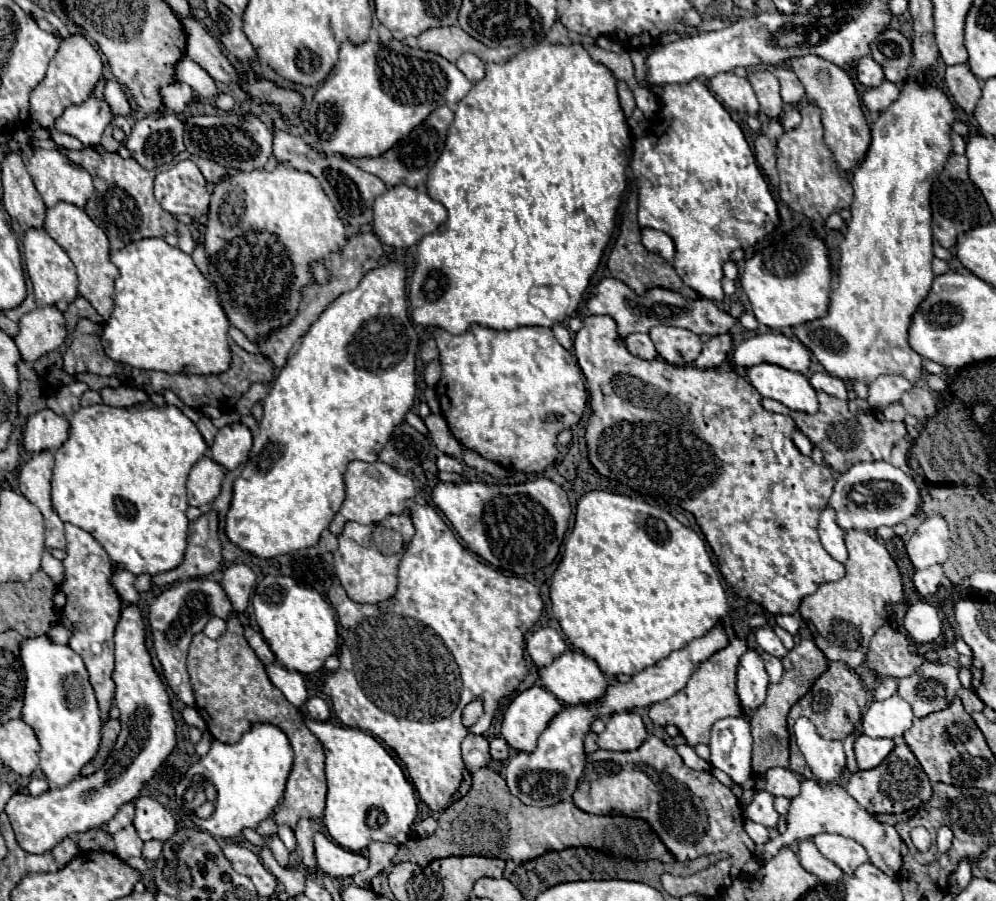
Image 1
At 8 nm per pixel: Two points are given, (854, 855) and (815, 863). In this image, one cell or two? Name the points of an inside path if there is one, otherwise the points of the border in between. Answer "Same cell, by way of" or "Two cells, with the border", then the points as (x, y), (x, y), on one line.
Two cells, with the border (812, 839), (819, 853), (828, 858), (830, 862), (836, 864), (844, 872), (845, 877)

